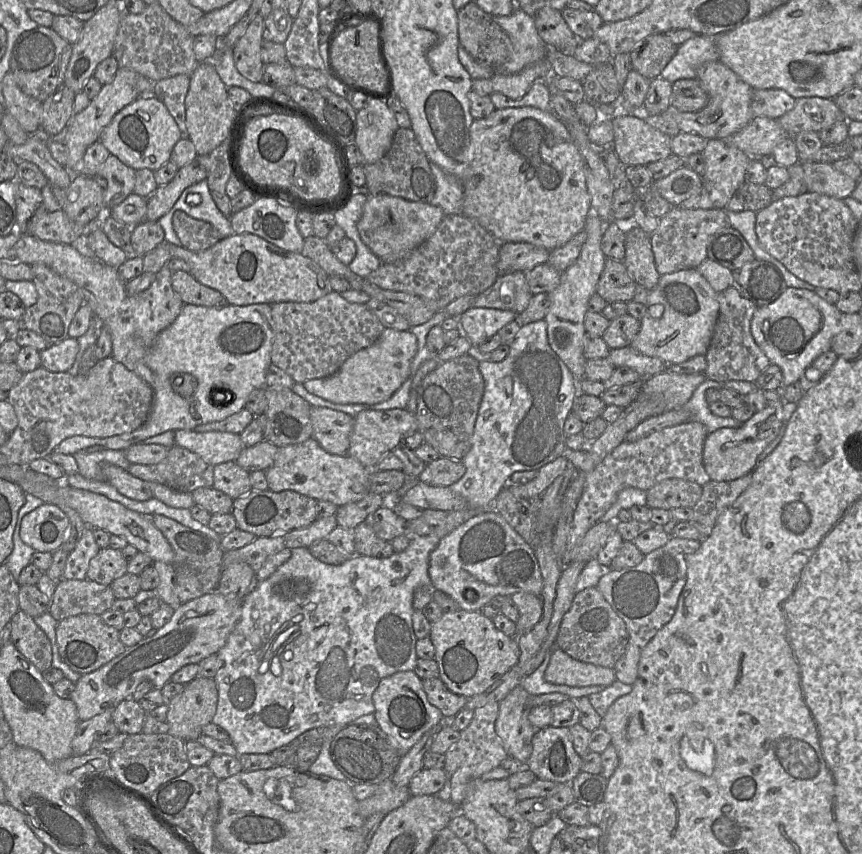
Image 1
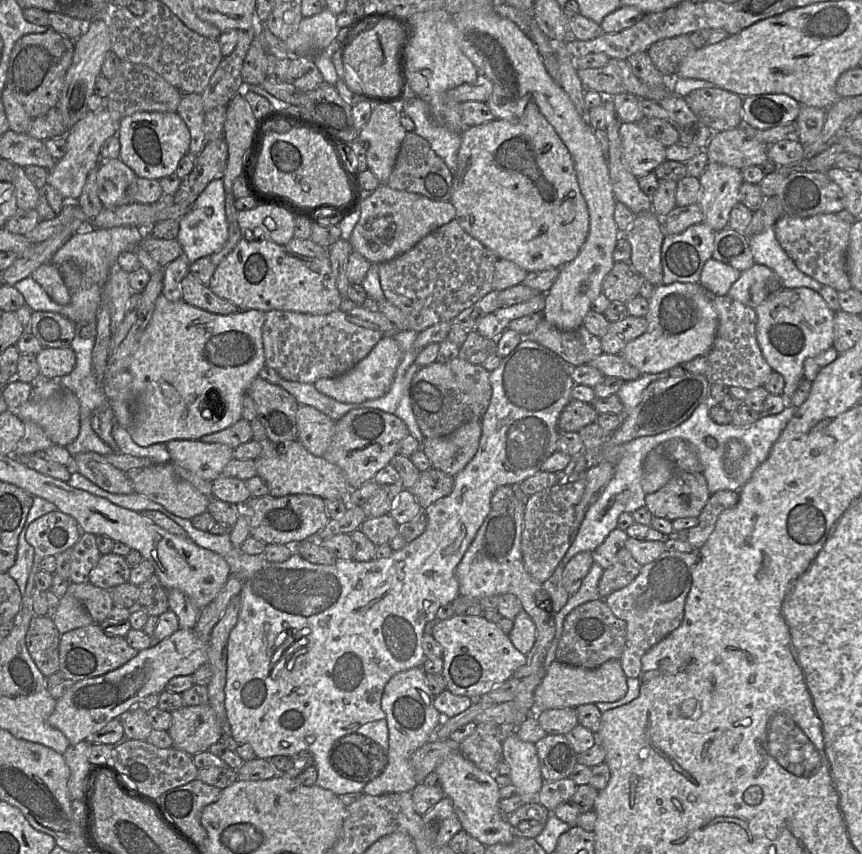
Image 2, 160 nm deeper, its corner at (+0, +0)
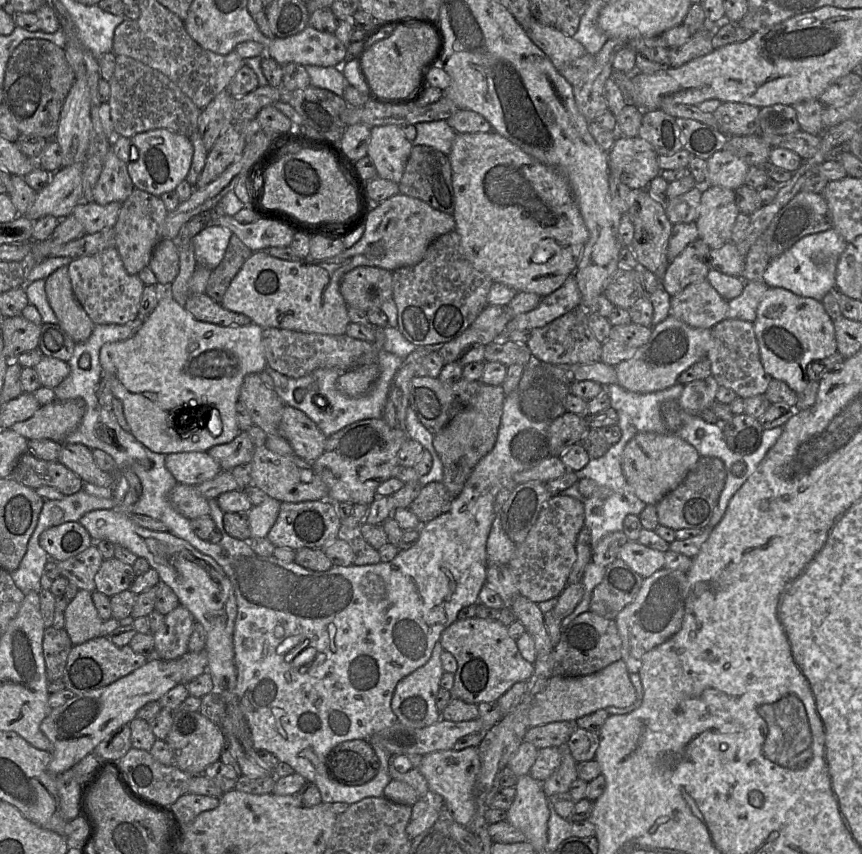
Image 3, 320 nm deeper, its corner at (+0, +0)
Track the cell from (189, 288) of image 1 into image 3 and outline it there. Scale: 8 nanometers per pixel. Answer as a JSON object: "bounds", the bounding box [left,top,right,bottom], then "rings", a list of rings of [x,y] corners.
{"bounds":[184,293,252,327],"rings":[[[190,293],[184,308],[198,321],[223,327],[240,327],[252,323],[248,316],[225,309],[222,304],[215,302],[206,293]]]}

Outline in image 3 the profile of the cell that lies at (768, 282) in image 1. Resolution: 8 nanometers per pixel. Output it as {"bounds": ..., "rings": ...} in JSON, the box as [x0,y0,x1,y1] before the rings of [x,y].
{"bounds":[726,280,768,323],"rings":[[[763,280],[745,282],[742,293],[728,301],[726,318],[754,323],[758,306],[767,289],[768,286]]]}

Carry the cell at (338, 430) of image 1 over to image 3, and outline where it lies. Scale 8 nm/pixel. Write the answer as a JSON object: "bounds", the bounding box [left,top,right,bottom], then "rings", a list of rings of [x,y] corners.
{"bounds":[281,405,328,463],"rings":[[[288,405],[283,410],[281,436],[289,442],[294,454],[310,463],[323,453],[328,439],[304,412]]]}

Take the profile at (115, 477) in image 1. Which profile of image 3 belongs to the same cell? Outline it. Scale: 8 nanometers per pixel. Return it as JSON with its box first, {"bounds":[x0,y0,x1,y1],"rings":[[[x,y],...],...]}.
{"bounds":[58,443,116,488],"rings":[[[62,443],[58,462],[77,474],[84,483],[112,488],[116,476],[102,471],[94,461],[92,450],[83,444]]]}

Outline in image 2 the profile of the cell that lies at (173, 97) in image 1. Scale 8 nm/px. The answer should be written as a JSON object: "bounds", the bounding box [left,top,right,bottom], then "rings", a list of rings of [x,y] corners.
{"bounds":[177,94,206,156],"rings":[[[182,94],[177,113],[185,122],[190,133],[189,153],[198,156],[206,145],[203,130],[205,111],[201,94]]]}

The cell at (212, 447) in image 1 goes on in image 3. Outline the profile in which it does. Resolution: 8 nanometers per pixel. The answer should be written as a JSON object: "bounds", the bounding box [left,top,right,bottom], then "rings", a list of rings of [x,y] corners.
{"bounds":[165,452,221,486],"rings":[[[178,452],[170,453],[165,457],[168,471],[173,475],[177,483],[197,486],[217,476],[221,471],[219,463],[208,452]]]}

